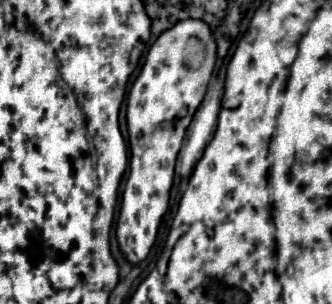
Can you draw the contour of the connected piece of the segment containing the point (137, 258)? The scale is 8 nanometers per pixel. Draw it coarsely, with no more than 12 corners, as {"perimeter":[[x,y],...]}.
{"perimeter":[[181,20],[129,90],[117,242],[147,258],[215,40]]}

